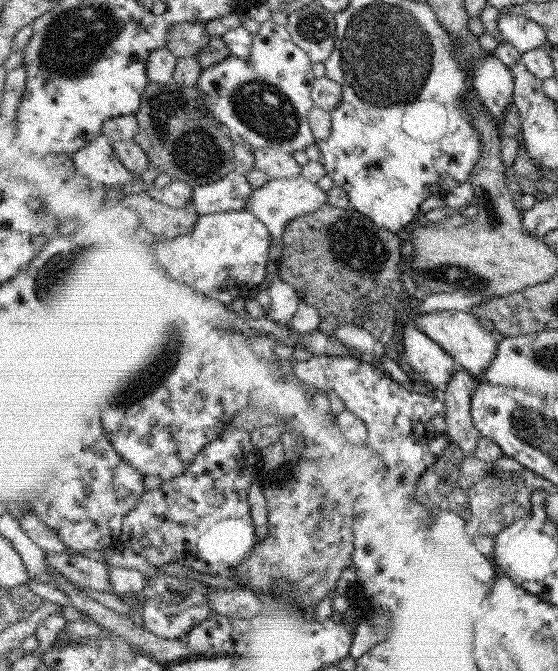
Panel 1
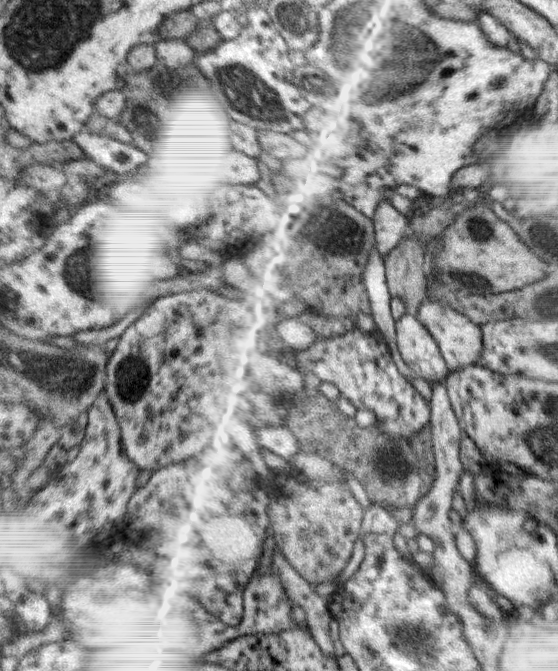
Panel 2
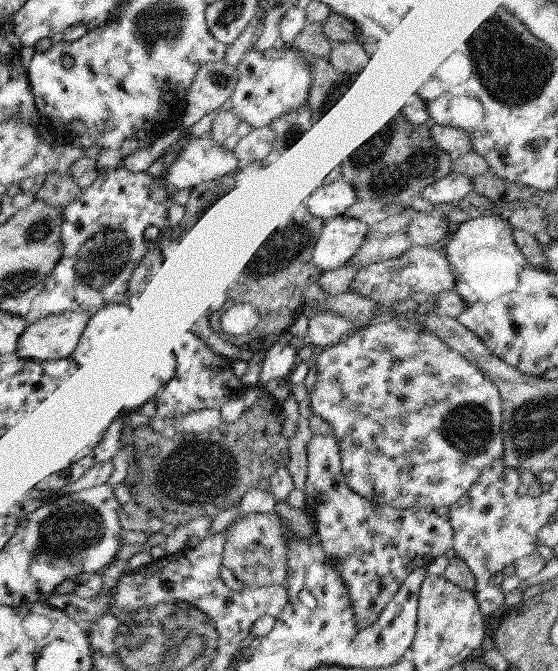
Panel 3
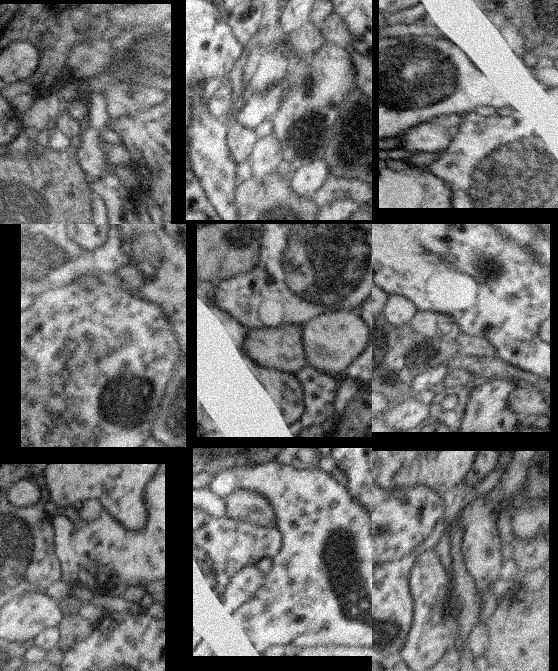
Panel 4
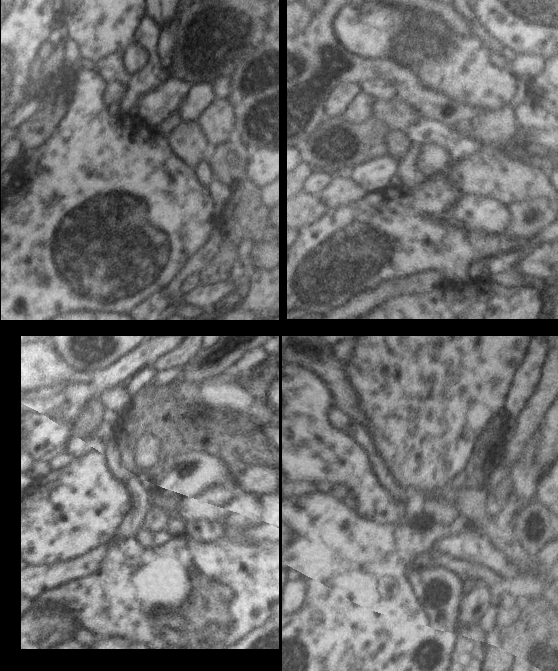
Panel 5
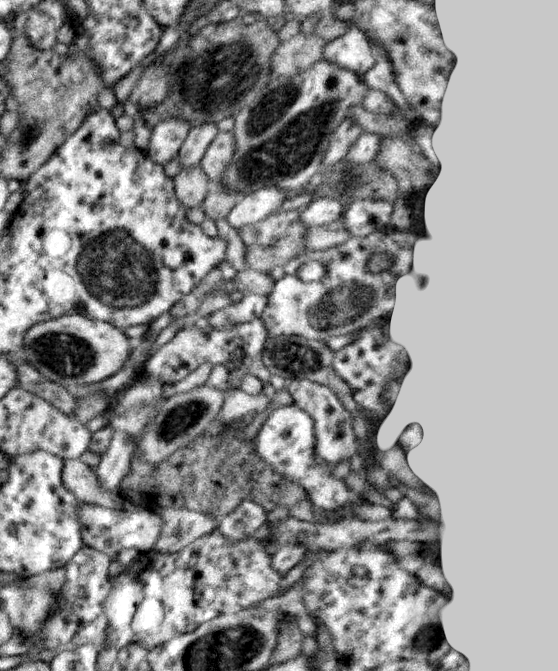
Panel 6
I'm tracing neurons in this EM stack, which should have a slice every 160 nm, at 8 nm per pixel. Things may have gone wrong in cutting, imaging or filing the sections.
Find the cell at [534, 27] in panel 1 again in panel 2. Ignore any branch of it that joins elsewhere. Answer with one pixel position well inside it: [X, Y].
[523, 23]

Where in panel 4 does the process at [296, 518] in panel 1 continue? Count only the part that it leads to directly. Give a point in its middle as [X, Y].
[249, 507]

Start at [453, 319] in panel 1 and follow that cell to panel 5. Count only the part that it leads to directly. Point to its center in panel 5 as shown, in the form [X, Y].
[30, 367]

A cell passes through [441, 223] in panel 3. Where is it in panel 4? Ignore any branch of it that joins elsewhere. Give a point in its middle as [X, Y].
[407, 415]

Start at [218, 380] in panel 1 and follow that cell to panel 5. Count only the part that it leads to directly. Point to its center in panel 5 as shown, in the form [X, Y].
[431, 388]

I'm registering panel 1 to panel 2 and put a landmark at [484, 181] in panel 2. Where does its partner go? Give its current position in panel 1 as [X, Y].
[498, 182]

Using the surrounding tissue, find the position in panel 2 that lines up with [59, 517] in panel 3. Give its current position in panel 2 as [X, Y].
[510, 519]

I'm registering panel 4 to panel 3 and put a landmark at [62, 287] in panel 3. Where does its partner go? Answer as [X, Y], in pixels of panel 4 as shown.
[285, 285]

